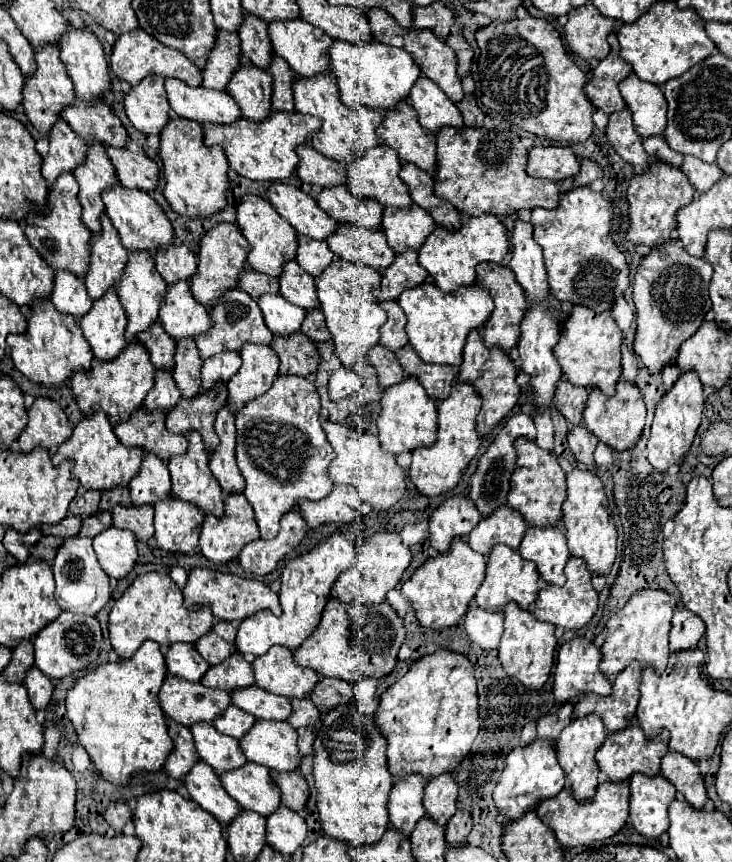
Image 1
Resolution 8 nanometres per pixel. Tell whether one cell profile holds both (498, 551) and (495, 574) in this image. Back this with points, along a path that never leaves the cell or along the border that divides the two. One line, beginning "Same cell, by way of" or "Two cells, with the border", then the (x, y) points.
Same cell, by way of (496, 563)

